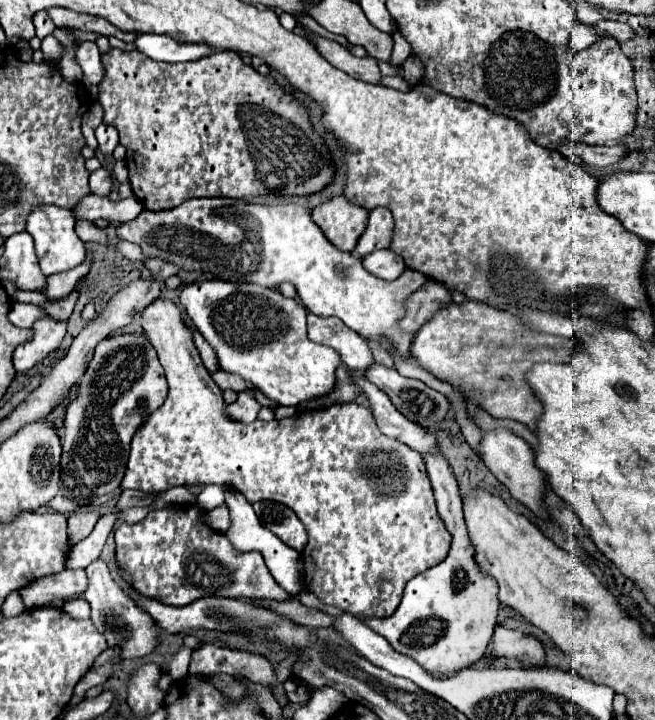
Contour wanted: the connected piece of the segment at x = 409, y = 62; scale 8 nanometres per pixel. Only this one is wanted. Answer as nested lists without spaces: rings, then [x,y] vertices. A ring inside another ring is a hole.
[[[409,56],[402,65],[402,76],[410,85],[421,82],[424,74],[424,66],[416,56]]]

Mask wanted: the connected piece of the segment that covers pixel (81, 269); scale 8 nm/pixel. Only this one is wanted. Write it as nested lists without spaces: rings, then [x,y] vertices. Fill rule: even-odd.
[[[89,257],[89,259],[85,259],[79,267],[71,269],[71,271],[67,271],[67,273],[47,277],[47,291],[45,291],[45,295],[47,295],[47,297],[53,297],[53,299],[69,295],[69,293],[75,289],[77,281],[89,273],[91,263],[93,263],[93,259]]]

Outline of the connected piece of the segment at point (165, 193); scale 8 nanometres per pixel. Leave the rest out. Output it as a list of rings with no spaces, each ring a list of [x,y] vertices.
[[[109,49],[109,53],[105,53],[101,59],[105,65],[105,79],[99,85],[99,103],[105,109],[103,123],[113,125],[119,131],[119,143],[127,149],[125,161],[127,159],[131,161],[129,181],[133,183],[133,193],[147,211],[173,209],[193,197],[231,197],[231,199],[241,199],[241,201],[247,201],[247,199],[259,197],[259,195],[267,195],[267,193],[305,197],[305,195],[319,193],[321,189],[325,189],[327,185],[333,183],[333,177],[335,177],[333,157],[331,157],[325,141],[315,133],[315,129],[309,121],[307,107],[301,105],[293,97],[293,93],[287,93],[271,73],[259,75],[251,65],[245,65],[235,51],[217,51],[209,59],[199,59],[193,63],[166,63],[153,61],[153,59],[145,57],[141,51]]]

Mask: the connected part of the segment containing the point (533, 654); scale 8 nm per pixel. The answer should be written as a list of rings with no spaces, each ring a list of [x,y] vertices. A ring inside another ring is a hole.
[[[501,625],[495,627],[493,655],[525,667],[545,665],[545,649],[535,637],[525,635],[519,629],[505,629]]]

